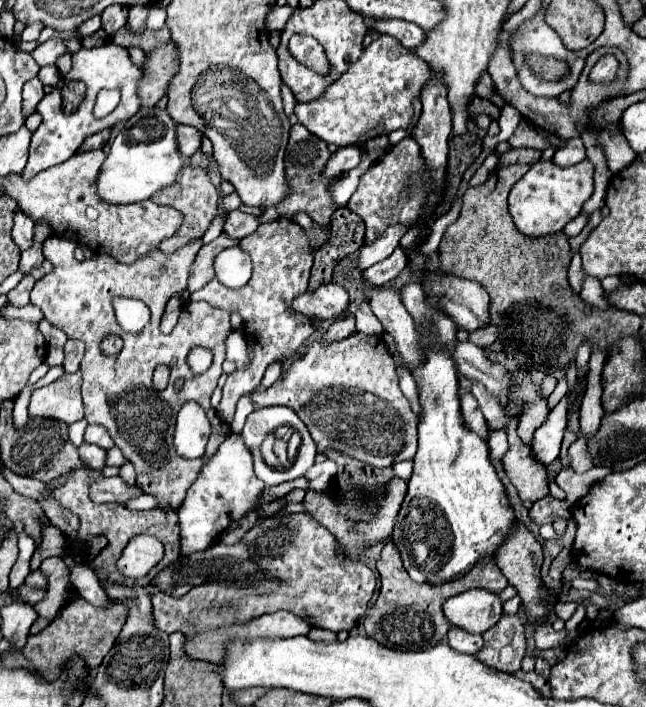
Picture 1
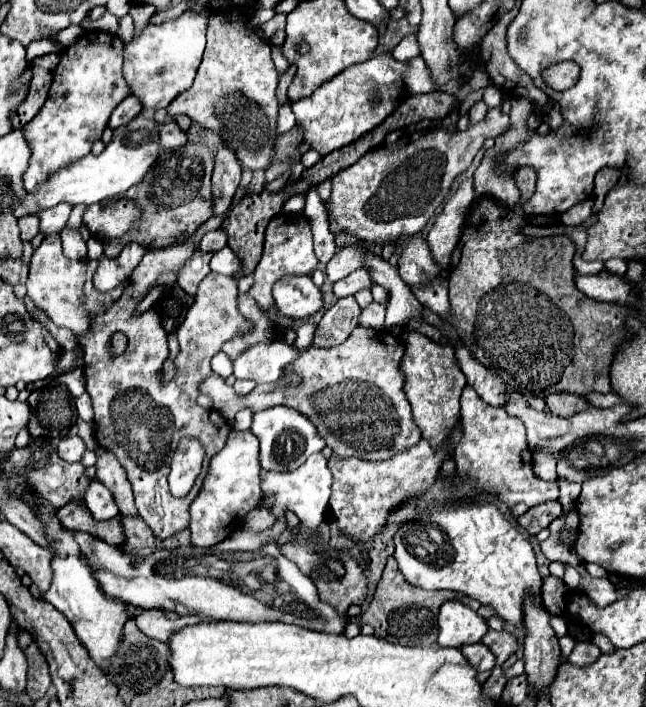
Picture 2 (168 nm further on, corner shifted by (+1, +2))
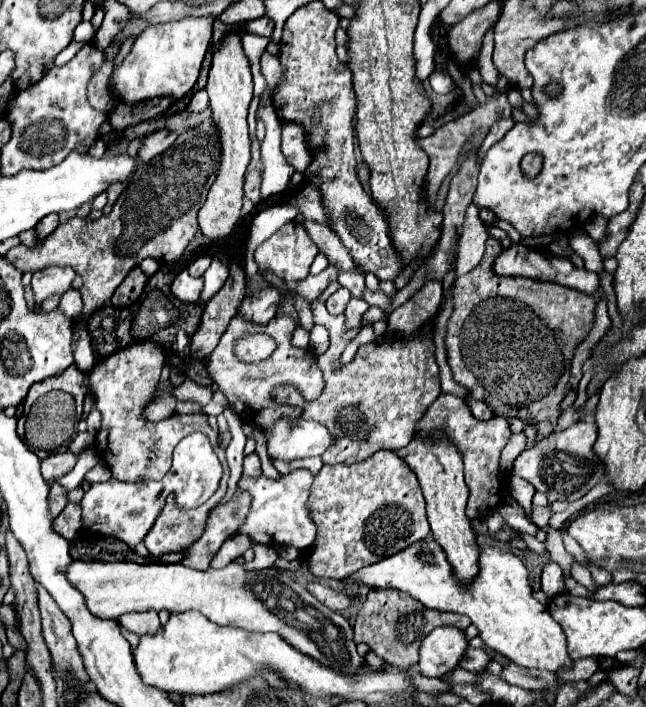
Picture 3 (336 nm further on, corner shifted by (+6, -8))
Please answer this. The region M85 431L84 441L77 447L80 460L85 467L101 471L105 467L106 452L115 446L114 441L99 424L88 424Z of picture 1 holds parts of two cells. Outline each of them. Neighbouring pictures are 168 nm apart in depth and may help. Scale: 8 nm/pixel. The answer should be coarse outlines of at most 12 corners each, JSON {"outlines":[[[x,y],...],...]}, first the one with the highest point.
{"outlines":[[[88,424],[83,442],[107,451],[115,446],[104,426]],[[89,442],[77,448],[85,467],[101,471],[107,450]]]}

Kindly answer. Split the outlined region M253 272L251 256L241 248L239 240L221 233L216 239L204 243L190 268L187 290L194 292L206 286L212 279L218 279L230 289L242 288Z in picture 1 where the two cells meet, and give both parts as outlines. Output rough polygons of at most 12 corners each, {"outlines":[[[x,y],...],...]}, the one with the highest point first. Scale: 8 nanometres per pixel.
{"outlines":[[[221,233],[204,243],[190,268],[187,290],[215,279],[214,260],[240,241]],[[241,243],[214,260],[215,279],[242,288],[253,272]]]}

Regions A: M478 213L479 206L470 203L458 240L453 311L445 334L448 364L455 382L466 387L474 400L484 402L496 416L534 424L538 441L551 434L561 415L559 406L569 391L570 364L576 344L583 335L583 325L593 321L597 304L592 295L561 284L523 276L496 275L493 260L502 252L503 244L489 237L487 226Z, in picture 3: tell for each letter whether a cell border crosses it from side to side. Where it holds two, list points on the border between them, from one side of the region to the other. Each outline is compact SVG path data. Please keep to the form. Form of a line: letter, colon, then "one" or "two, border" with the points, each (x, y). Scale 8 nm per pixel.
A: two, border (488, 236), (484, 242), (483, 254), (479, 262), (472, 269), (457, 277)

